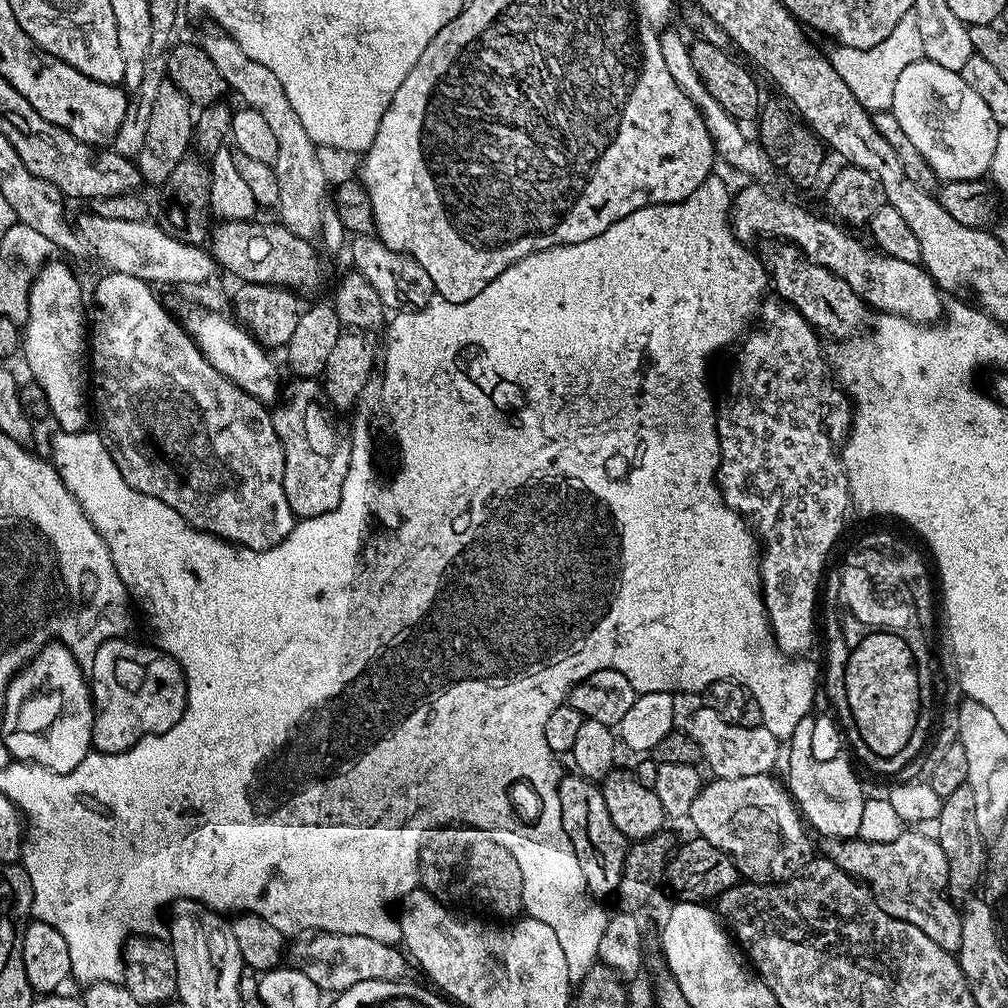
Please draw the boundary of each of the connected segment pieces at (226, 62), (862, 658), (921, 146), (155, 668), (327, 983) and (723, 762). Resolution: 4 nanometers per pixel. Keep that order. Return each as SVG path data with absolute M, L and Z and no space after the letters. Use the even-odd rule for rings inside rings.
M209 27L209 32L198 40L204 53L214 62L218 74L222 74L225 85L232 88L244 99L249 108L262 114L266 126L270 126L276 139L276 177L278 178L278 216L279 223L287 231L292 231L298 238L311 241L320 235L320 223L326 207L324 191L328 188L328 180L324 177L324 168L320 165L321 153L318 145L312 141L310 134L298 122L298 114L294 114L294 106L290 106L290 98L286 98L286 90L282 90L282 82L274 78L262 62L254 62L254 58L246 58L242 50L233 42L227 32L219 28Z
M872 637L865 640L860 648L848 654L848 665L844 671L846 698L843 703L856 714L857 723L868 740L869 752L878 756L892 756L910 742L913 734L912 720L916 720L916 682L918 677L912 676L912 660L908 660L908 648L900 644L900 640L892 637Z
M926 59L915 60L898 74L898 82L894 84L894 100L890 109L891 114L898 120L898 126L902 126L906 138L914 145L914 150L930 162L930 166L936 172L941 181L950 180L979 180L989 175L994 158L994 146L998 146L998 134L1001 127L990 114L990 108L970 86L961 78L960 73L954 70L945 70L938 66L938 62L930 62Z
M132 638L102 642L90 665L90 691L96 713L92 746L98 752L130 750L142 738L173 728L186 710L186 682L180 663L155 646L135 644Z
M326 932L326 933L315 933L309 936L302 936L295 940L298 940L298 941L296 941L293 945L291 943L289 945L289 948L287 949L287 952L286 952L287 963L291 967L299 970L299 972L306 974L306 976L310 978L310 980L314 982L314 984L318 986L323 993L326 993L326 994L328 994L328 992L332 992L331 994L339 994L339 993L345 992L345 990L349 989L352 986L356 986L359 982L398 981L398 980L405 979L409 975L407 972L408 972L408 964L410 968L410 962L409 962L409 959L407 958L407 955L403 953L401 949L398 949L395 945L378 942L378 940L374 938L367 938L367 936L365 935L335 935L333 932Z
M697 707L696 716L686 725L686 731L694 742L698 742L703 756L703 763L712 767L711 775L721 780L730 778L750 778L751 776L767 776L773 770L776 759L781 759L782 744L777 736L770 734L762 726L748 728L747 723L728 724L714 710Z

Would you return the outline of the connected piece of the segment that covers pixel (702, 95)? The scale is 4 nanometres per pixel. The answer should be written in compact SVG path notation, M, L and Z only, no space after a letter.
M676 30L668 32L663 31L659 40L659 48L662 50L662 58L665 59L666 68L670 71L670 76L675 80L675 84L686 94L701 114L706 122L707 132L710 133L712 144L716 148L719 159L723 160L730 166L741 170L742 173L748 174L748 178L758 182L768 182L771 176L775 175L775 168L772 160L766 154L759 141L752 139L747 140L743 128L739 121L726 114L722 106L718 105L714 96L703 86L702 80L698 78L698 72L694 69L693 62L690 61L689 43L684 40L681 34Z

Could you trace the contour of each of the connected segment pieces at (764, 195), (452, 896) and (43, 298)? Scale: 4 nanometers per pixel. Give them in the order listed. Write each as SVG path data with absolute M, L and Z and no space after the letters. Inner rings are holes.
M759 183L746 184L748 185L740 193L737 191L732 198L730 223L737 240L747 242L755 236L768 236L764 238L791 242L812 263L829 268L838 279L845 280L869 309L877 308L877 313L889 316L905 316L907 320L913 320L921 326L937 323L942 312L942 293L919 263L902 262L871 247L863 248L854 237L843 232L845 229L839 223L831 219L822 220L780 196L771 196L764 189L767 187Z
M470 826L457 827L456 836L449 840L436 840L420 845L420 884L442 904L460 906L456 904L472 904L480 900L480 908L489 912L492 918L516 918L524 912L522 898L522 870L518 862L491 835L475 830Z
M48 264L41 268L40 273L37 274L35 282L32 284L30 290L30 298L28 299L28 317L22 326L22 357L24 356L24 364L28 367L27 375L31 379L38 382L38 386L42 388L43 393L46 394L46 402L48 403L48 410L51 419L56 419L55 427L62 432L83 432L89 427L88 416L90 420L90 388L86 383L86 353L89 351L90 344L86 339L86 292L80 289L80 284L76 281L74 275L70 274L69 270L64 266L54 266L55 264Z

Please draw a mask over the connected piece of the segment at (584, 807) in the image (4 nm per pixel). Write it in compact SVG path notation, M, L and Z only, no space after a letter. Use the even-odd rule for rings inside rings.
M579 774L561 775L558 786L558 802L562 802L562 826L578 854L578 866L586 878L589 893L596 898L608 896L620 886L620 876L624 872L624 859L628 853L629 841L610 822L610 810L602 798L599 787L593 781L585 780Z

